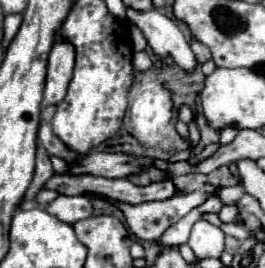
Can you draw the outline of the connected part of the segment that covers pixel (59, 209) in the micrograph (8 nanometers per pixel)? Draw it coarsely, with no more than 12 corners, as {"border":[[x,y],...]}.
{"border":[[58,196],[46,210],[66,224],[92,216],[86,196]]}

